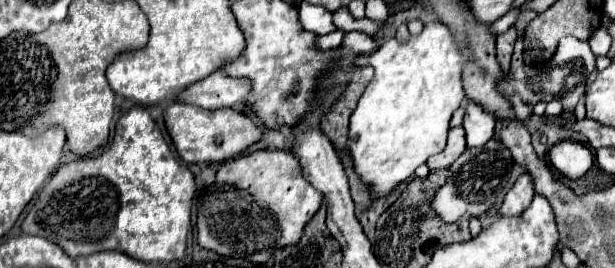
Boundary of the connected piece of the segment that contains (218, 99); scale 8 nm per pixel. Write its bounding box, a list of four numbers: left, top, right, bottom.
[177,72,249,112]

